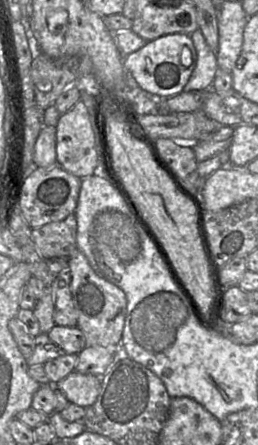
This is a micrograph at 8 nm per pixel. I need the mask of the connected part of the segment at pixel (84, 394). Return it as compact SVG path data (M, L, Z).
M73 371L63 380L51 385L57 392L61 392L71 404L87 408L95 403L101 382L100 377Z

